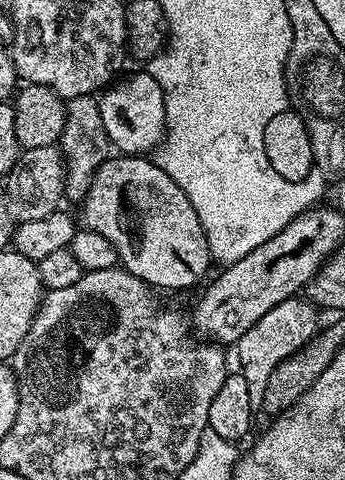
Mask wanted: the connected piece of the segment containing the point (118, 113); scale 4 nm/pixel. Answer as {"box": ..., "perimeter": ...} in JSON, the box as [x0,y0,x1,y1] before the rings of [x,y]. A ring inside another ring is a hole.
{"box":[98,69,166,155],"perimeter":[[[143,69],[139,71],[108,86],[98,98],[107,138],[122,154],[143,155],[152,152],[166,134],[164,94],[151,74]]]}

